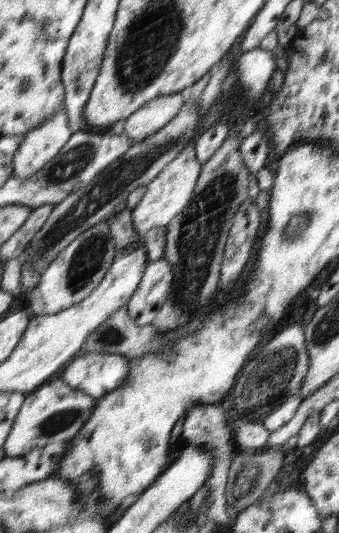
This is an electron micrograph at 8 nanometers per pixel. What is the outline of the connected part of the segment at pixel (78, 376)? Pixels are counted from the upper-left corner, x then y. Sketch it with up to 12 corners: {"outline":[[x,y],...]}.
{"outline":[[86,353],[60,377],[99,399],[126,380],[131,357]]}

